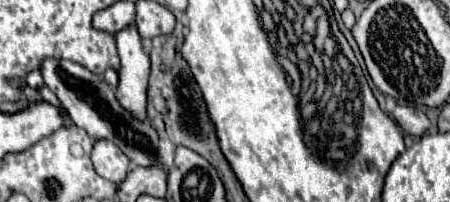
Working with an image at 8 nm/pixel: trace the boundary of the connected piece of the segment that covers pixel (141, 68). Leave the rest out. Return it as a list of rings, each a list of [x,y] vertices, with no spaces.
[[[127,27],[115,35],[117,51],[121,57],[117,99],[137,119],[147,119],[147,81],[149,81],[149,57],[141,47],[141,37],[135,27]]]

